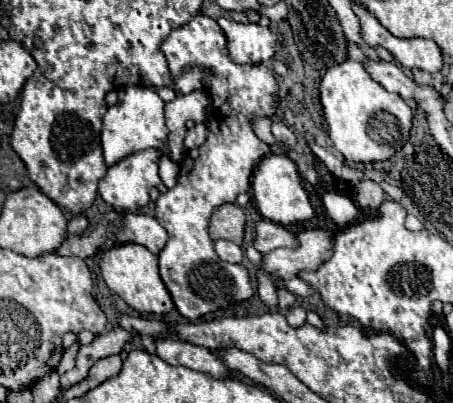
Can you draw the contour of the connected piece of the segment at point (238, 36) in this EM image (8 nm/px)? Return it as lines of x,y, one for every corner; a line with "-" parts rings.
218,19
220,29
226,35
228,55
234,63
266,63
276,53
278,35
270,27
254,23
236,23
230,19

